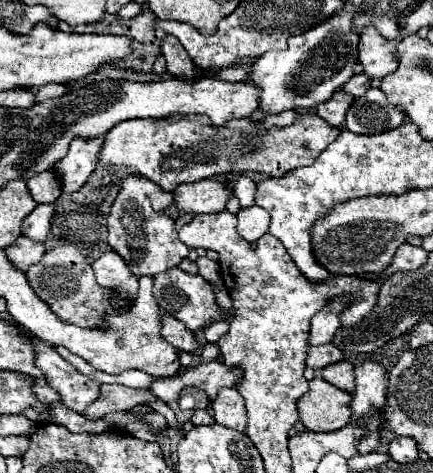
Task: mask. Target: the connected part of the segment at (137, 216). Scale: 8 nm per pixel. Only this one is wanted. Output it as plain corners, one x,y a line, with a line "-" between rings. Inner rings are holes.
128,175
122,179
120,191
112,203
108,215
108,243
126,261
130,271
138,277
158,275
172,267
178,267
184,257
188,257
188,247
178,239
174,229
174,219
164,211
174,203
174,195
164,191
154,181
142,175

